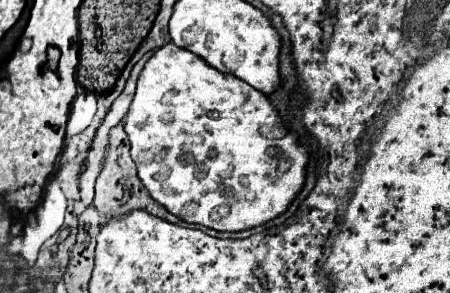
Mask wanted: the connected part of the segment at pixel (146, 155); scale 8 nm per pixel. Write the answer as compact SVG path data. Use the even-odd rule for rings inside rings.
M166 42L164 46L154 50L152 56L148 58L148 62L144 64L144 70L136 84L136 96L126 114L124 130L132 144L132 160L138 166L138 176L144 182L144 186L148 188L148 192L152 194L152 198L156 202L160 202L162 206L166 206L178 218L192 222L192 224L202 224L202 226L222 230L222 232L240 232L240 230L252 228L252 226L260 226L260 224L280 216L290 206L290 202L296 198L296 194L300 192L300 188L304 184L304 168L308 164L308 152L306 152L306 148L302 148L298 144L296 134L290 134L284 128L284 124L282 124L276 108L270 104L268 96L260 90L254 90L244 80L238 80L236 76L218 72L214 66L208 66L208 62L200 60L194 52L184 50L184 48L176 46L174 42Z

